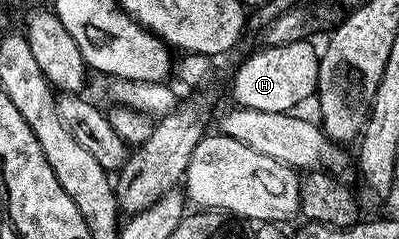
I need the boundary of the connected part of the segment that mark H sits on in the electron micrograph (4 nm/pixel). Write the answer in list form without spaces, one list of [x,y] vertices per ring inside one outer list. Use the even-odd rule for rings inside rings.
[[[309,39],[290,42],[290,44],[262,46],[260,50],[250,55],[242,64],[237,65],[231,79],[232,80],[232,98],[237,107],[256,108],[262,112],[280,112],[289,113],[298,104],[304,100],[310,99],[317,93],[319,76],[319,51],[311,45]]]

